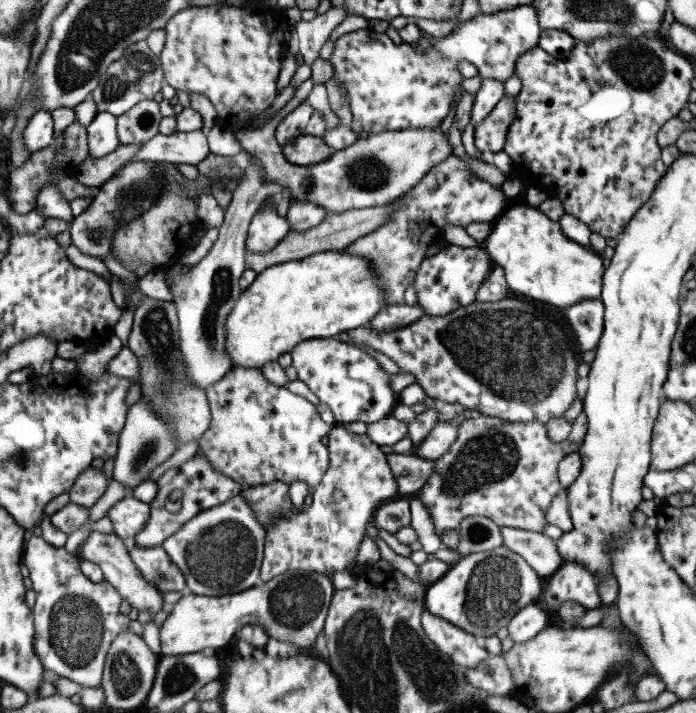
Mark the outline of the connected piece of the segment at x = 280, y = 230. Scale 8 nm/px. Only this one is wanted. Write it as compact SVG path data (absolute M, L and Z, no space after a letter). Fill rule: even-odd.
M263 202L249 222L244 249L251 253L271 251L289 231L286 218L281 218L269 202Z

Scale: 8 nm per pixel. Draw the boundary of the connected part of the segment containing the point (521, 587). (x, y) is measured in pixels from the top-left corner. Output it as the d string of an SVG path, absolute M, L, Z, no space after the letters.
M503 546L473 552L451 564L439 580L426 586L423 609L476 636L495 635L523 606L539 596L539 576L525 560Z

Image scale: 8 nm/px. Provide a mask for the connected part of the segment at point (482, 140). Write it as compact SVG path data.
M503 94L489 114L475 125L473 146L489 156L503 150L507 127L515 115L515 96Z

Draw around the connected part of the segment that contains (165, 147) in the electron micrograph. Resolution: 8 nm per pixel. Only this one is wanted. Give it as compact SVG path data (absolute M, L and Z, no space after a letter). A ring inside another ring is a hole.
M200 129L191 132L175 131L173 134L162 135L157 133L145 144L139 148L139 152L135 156L131 156L127 162L123 162L117 170L113 170L113 175L119 173L119 169L123 169L127 163L131 161L148 160L159 161L164 163L181 162L183 164L192 164L193 166L201 162L209 150L205 136Z

